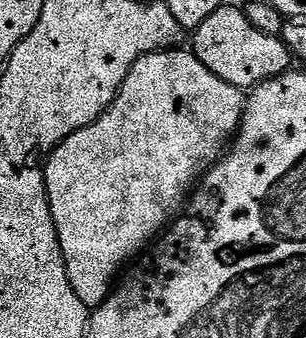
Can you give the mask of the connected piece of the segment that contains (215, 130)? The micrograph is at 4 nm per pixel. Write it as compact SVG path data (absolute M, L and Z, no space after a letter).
M174 47L159 53L149 53L146 57L140 57L131 67L125 82L121 84L116 99L109 104L108 111L95 123L75 131L67 139L63 139L63 143L59 143L59 147L55 147L55 151L45 162L45 189L49 192L49 210L53 216L55 231L63 251L63 259L67 267L67 279L71 279L71 287L75 287L75 295L79 295L79 299L83 299L83 303L91 311L98 309L109 298L109 294L113 292L115 288L113 276L136 253L143 252L142 254L144 254L150 248L154 238L170 224L174 214L186 204L194 186L221 160L227 146L232 142L237 128L241 126L241 120L245 114L246 94L242 90L231 87L231 83L223 83L223 79L219 79L219 75L207 71L207 67L203 67L203 63L199 63L199 59L191 51L185 50L184 53L183 50L184 48Z

